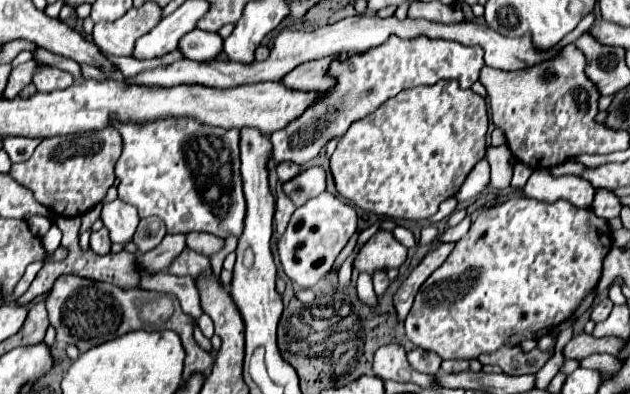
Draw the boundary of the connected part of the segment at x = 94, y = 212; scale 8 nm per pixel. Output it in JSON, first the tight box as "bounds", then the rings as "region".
{"bounds":[80,205,102,233],"region":[[[96,205],[96,207],[90,207],[90,209],[82,215],[82,227],[80,227],[80,233],[92,229],[94,221],[100,217],[100,209],[102,209],[102,205]]]}

